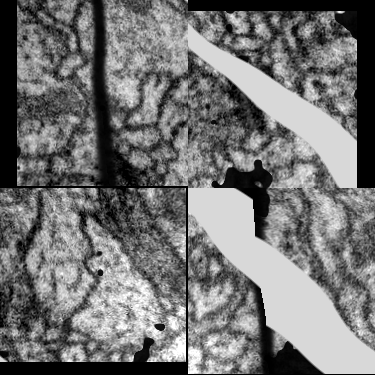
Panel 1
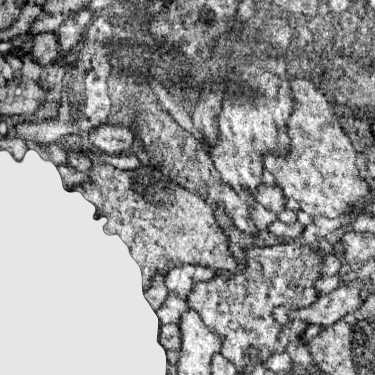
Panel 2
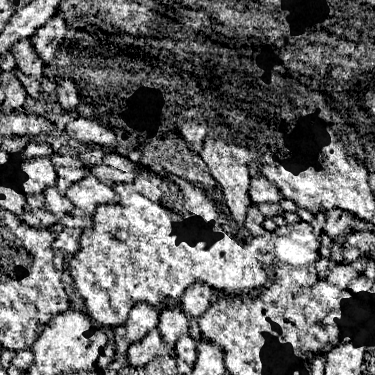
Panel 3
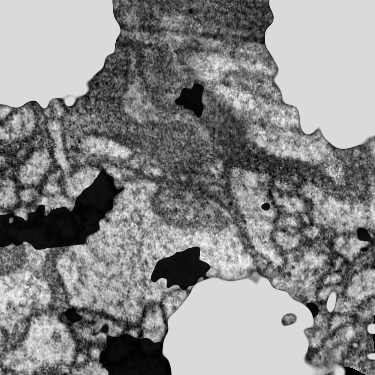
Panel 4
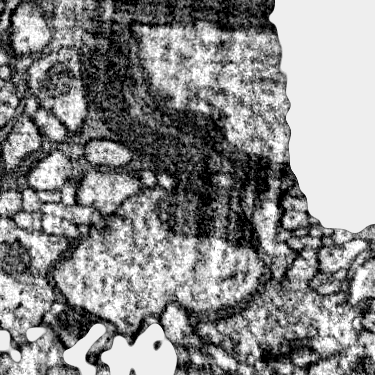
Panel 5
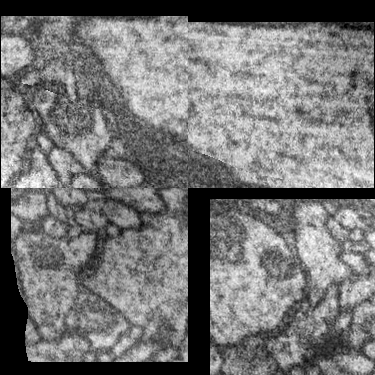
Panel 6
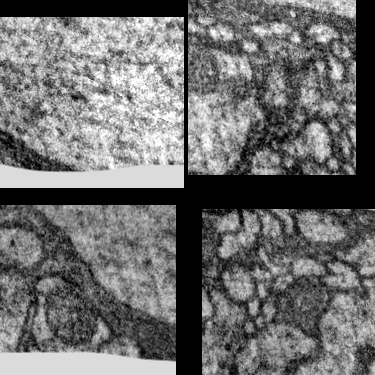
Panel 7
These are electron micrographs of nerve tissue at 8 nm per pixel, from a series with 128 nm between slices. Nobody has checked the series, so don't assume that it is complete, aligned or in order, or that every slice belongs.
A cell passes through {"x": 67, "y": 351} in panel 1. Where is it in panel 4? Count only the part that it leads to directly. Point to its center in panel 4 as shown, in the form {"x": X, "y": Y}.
{"x": 288, "y": 204}

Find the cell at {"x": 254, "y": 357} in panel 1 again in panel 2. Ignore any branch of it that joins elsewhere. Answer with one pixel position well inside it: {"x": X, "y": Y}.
{"x": 78, "y": 160}

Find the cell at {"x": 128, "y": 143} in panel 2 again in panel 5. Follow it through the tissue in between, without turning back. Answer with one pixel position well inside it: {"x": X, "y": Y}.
{"x": 101, "y": 153}

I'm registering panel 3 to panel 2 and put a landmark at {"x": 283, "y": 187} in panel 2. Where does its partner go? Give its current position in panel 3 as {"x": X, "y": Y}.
{"x": 267, "y": 177}

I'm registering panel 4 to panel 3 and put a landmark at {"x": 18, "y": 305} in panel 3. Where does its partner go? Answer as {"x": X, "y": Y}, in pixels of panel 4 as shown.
{"x": 2, "y": 295}

